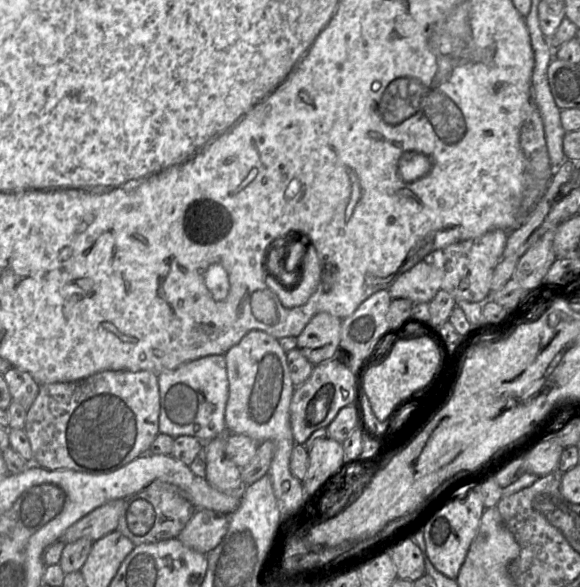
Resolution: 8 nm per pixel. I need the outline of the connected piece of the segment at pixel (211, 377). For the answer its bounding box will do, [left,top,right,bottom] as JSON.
[158,355,229,442]

